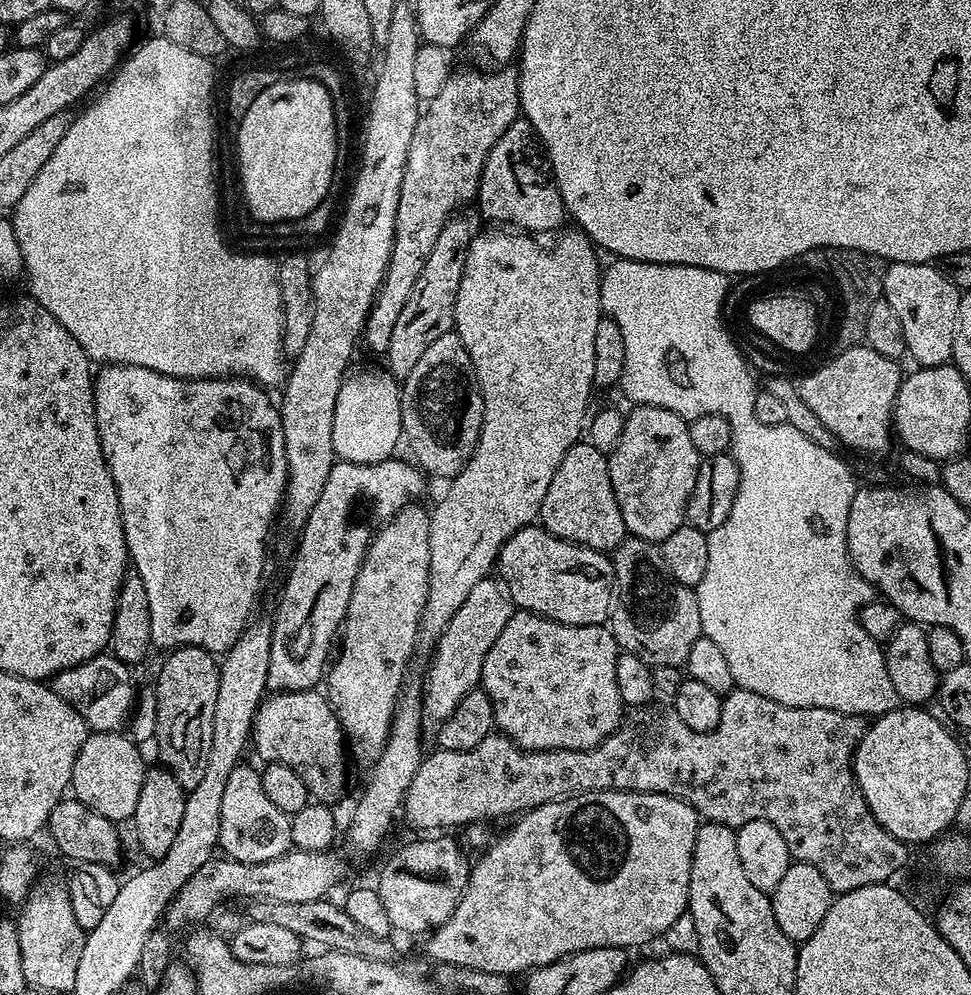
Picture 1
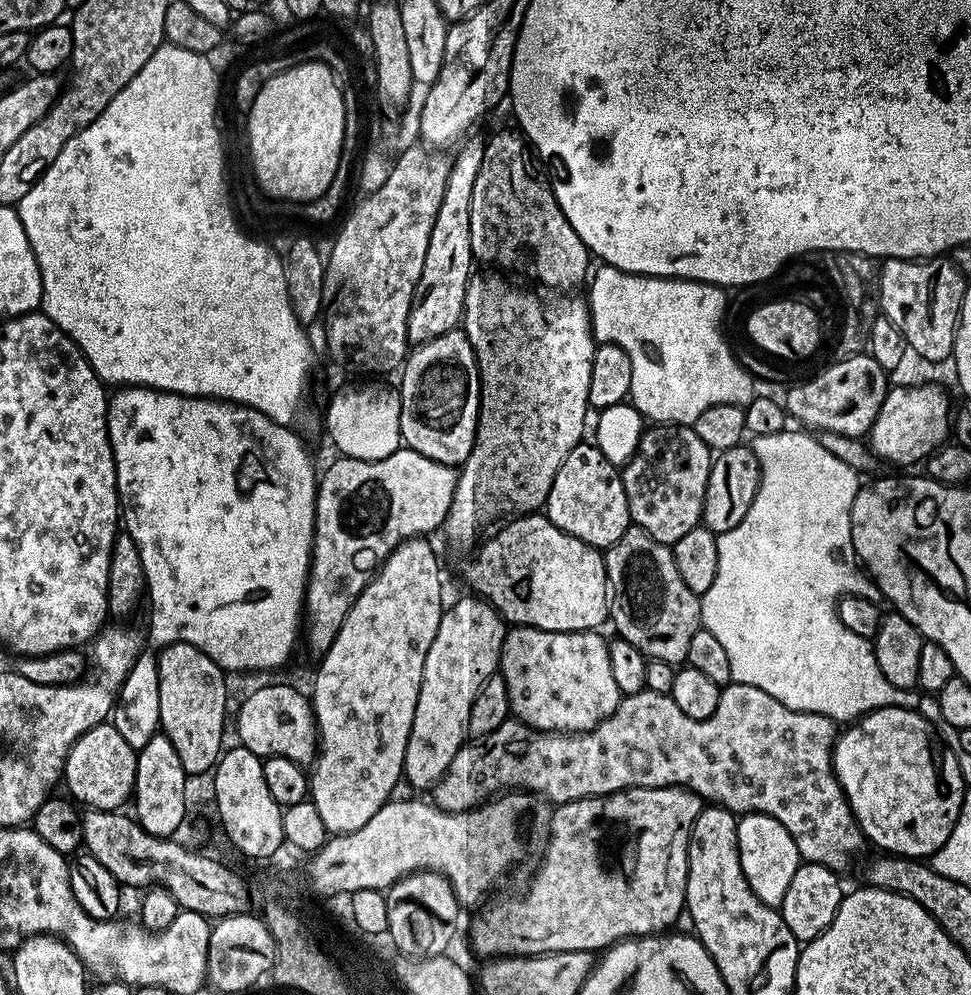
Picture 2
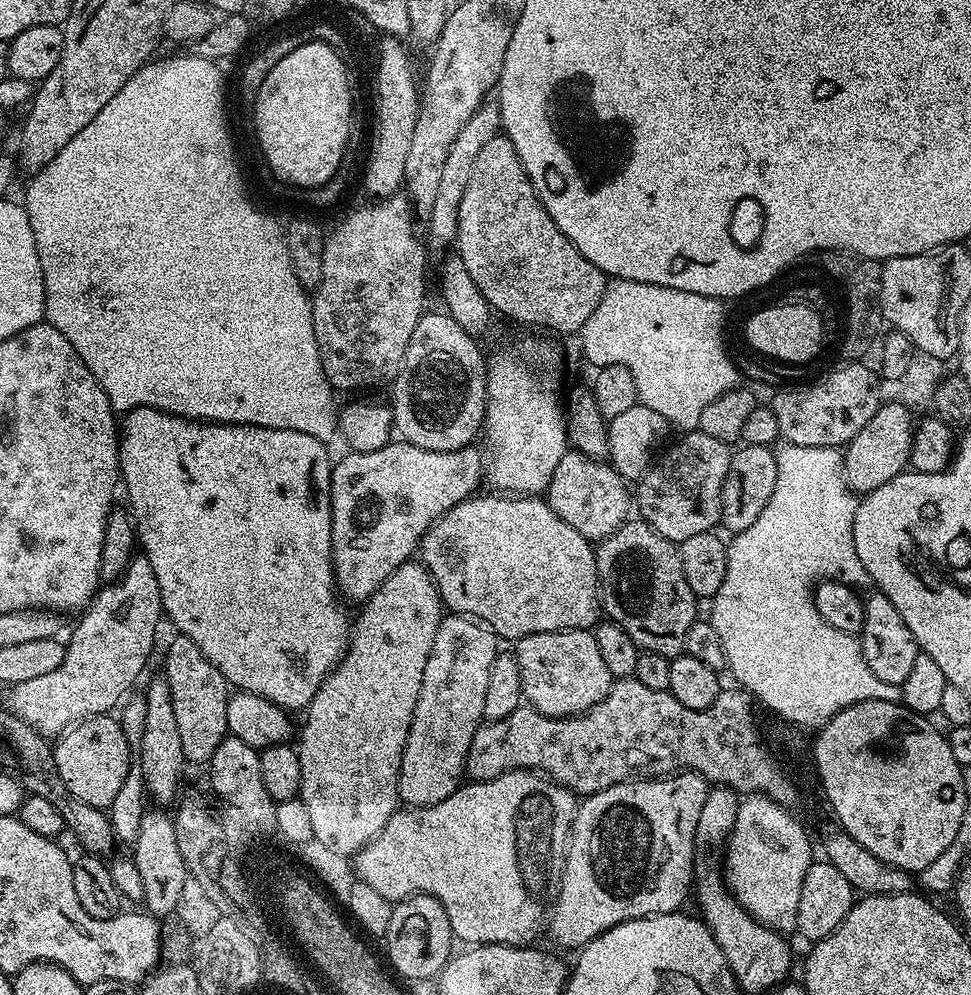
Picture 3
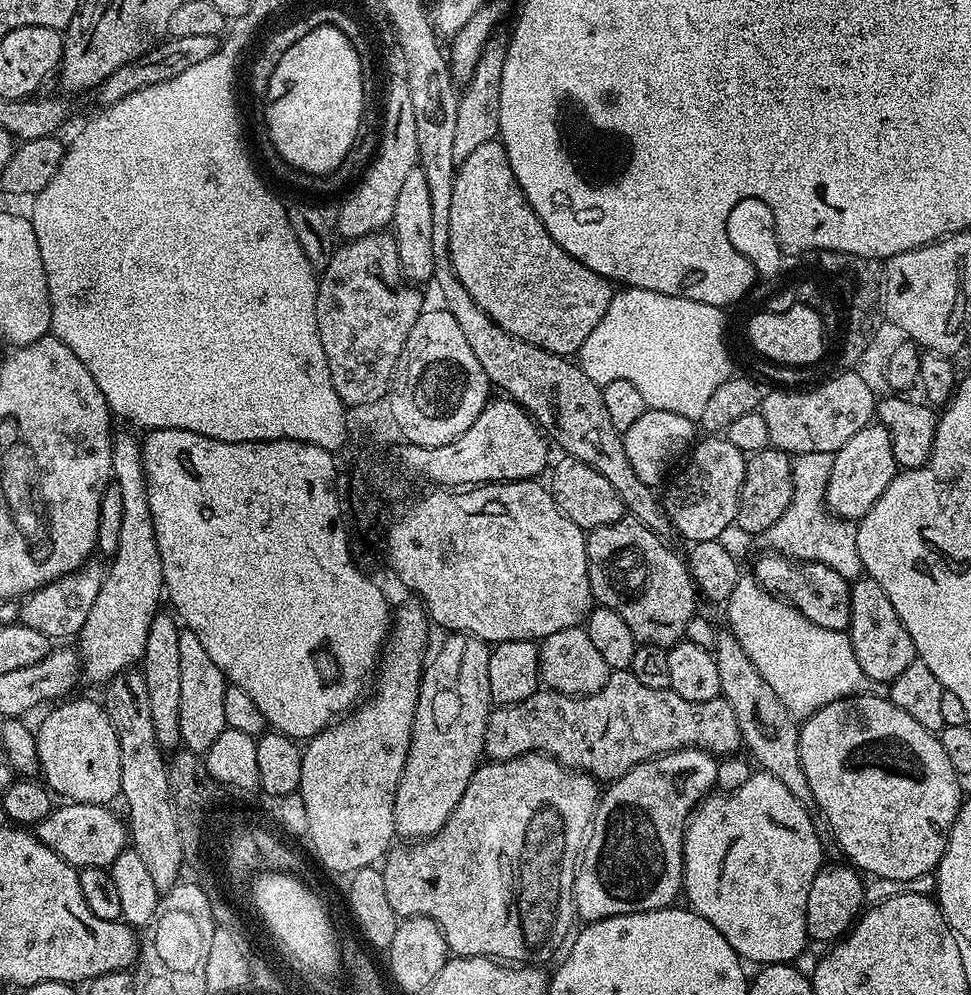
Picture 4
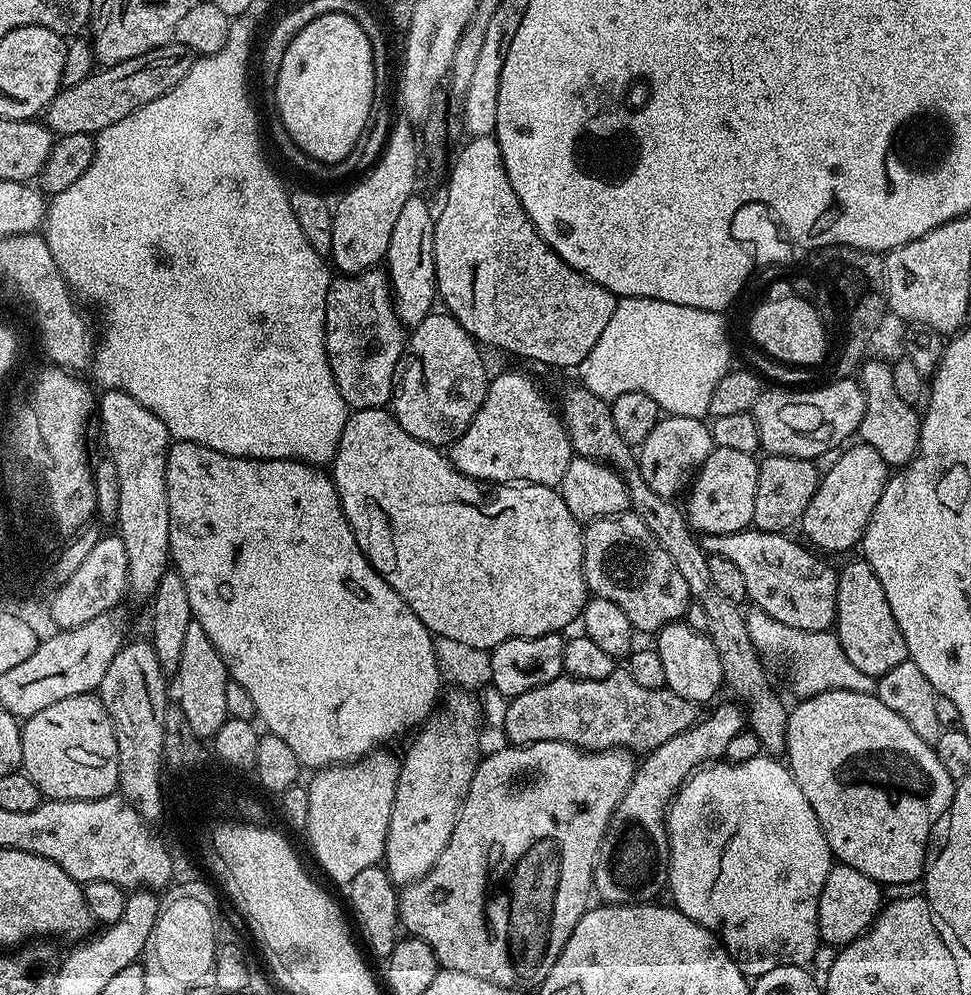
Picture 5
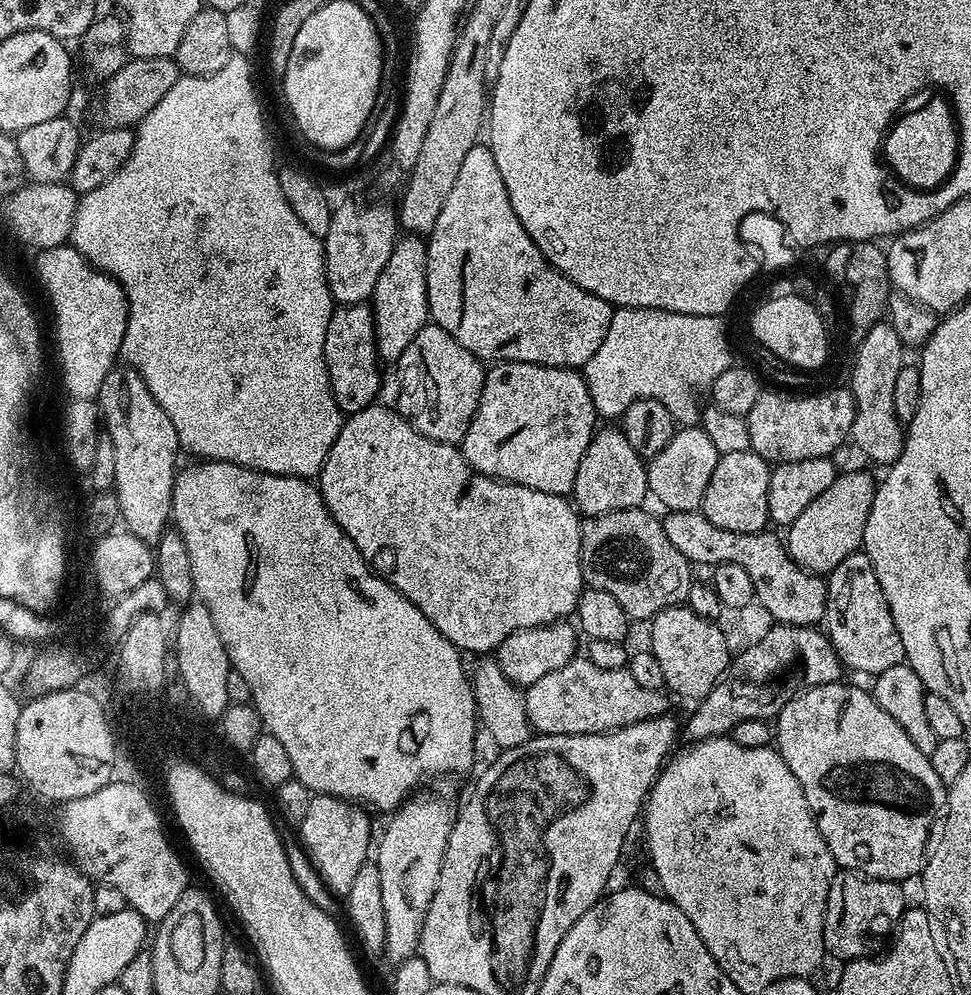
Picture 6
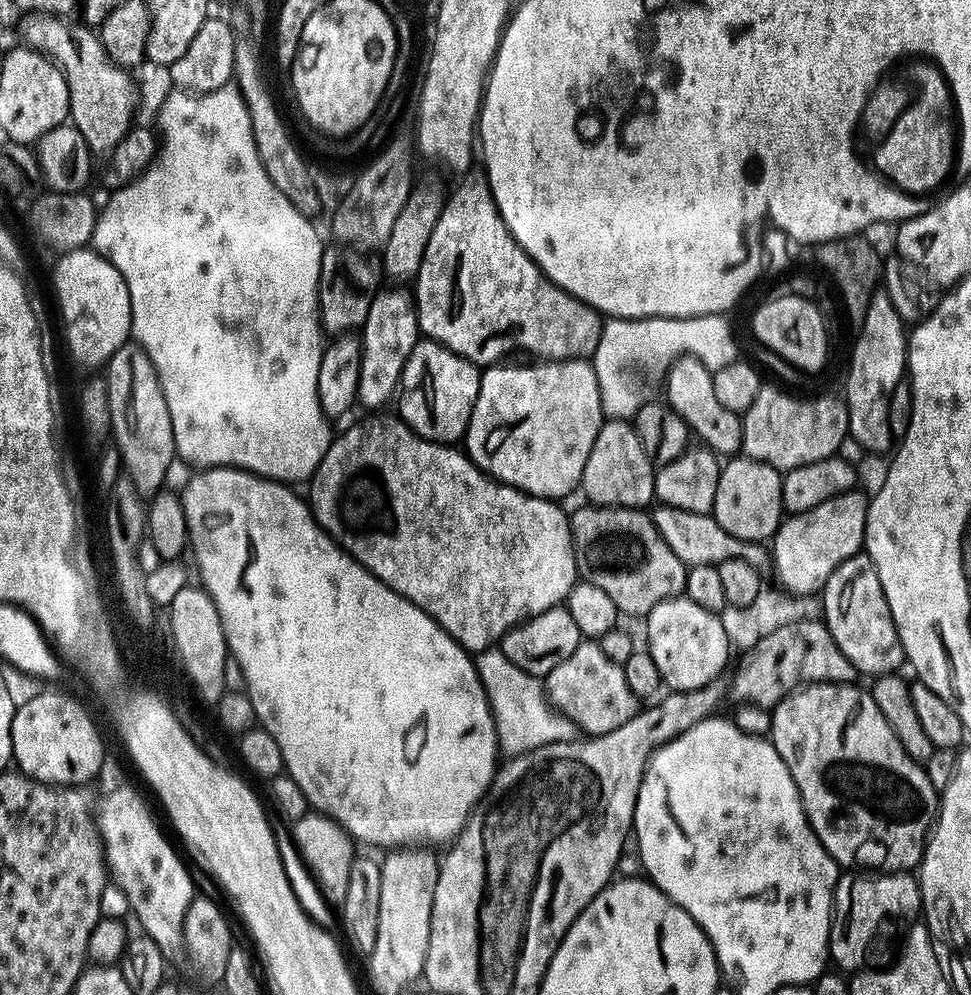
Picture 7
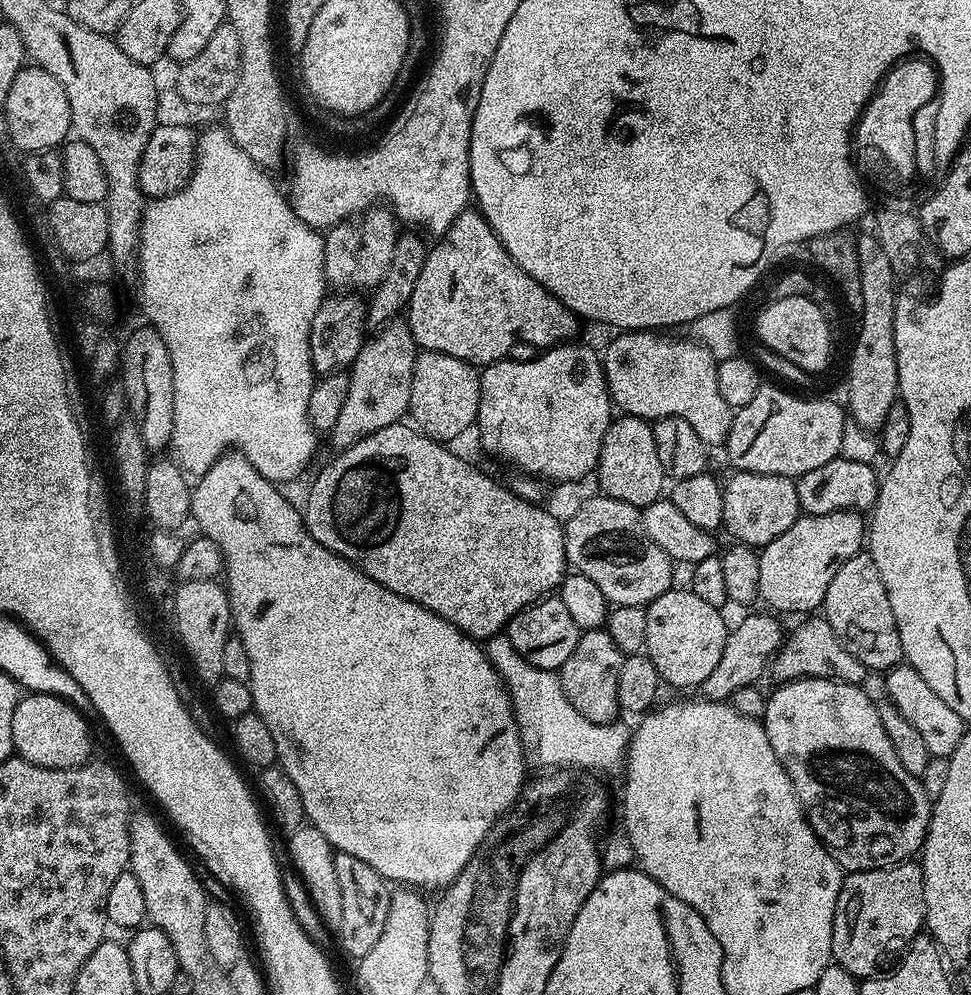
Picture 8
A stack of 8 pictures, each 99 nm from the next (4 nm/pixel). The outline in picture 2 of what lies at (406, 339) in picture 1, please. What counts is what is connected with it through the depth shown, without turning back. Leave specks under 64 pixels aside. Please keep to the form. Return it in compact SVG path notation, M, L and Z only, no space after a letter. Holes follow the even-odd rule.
M483 139L467 140L459 145L461 148L457 150L456 156L451 157L452 169L446 178L446 194L442 194L442 206L438 206L434 230L430 230L430 246L426 246L426 266L422 266L422 278L418 278L418 286L414 290L408 315L408 339L413 345L423 344L438 334L453 331L461 323L464 314L468 281L474 272L474 257L470 246L470 198L474 198L474 182L478 178L478 169L482 167L485 146Z

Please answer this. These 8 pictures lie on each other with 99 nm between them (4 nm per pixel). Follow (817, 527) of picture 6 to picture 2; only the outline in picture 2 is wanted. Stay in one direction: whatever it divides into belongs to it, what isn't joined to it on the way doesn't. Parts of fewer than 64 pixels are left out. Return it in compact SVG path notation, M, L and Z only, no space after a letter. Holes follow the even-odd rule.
M938 384L889 387L870 433L872 448L882 459L892 464L916 464L921 459L921 463L949 439L954 408L948 405L948 396Z

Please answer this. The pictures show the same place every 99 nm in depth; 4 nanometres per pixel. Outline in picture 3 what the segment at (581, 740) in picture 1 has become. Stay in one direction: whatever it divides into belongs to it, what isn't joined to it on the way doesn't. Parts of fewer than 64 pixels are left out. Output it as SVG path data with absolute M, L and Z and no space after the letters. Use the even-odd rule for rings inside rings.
M572 628L568 632L543 632L530 634L515 641L514 655L518 662L518 670L522 674L522 690L524 700L531 707L547 716L577 716L580 712L590 710L590 706L598 706L602 698L610 694L614 677L606 670L606 661L598 651L598 642L591 631L583 628Z

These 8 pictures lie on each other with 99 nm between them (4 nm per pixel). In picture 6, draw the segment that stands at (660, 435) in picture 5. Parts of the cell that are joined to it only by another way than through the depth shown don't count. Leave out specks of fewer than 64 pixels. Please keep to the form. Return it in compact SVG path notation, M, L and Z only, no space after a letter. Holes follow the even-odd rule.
M684 426L672 433L670 442L656 456L647 461L648 491L660 504L665 504L668 512L694 512L703 505L706 486L710 486L710 474L714 474L714 466L718 466L720 452L710 442L710 438L704 433L703 427Z

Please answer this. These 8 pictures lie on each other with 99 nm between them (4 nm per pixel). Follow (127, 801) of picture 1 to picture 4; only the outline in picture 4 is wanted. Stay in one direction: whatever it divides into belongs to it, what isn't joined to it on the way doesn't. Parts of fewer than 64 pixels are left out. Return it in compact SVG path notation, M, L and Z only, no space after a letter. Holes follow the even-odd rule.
M65 699L49 707L40 728L35 729L40 759L39 775L43 783L57 797L64 796L60 798L65 801L74 804L111 805L111 800L116 800L121 795L122 769L118 734L99 699L72 699Z

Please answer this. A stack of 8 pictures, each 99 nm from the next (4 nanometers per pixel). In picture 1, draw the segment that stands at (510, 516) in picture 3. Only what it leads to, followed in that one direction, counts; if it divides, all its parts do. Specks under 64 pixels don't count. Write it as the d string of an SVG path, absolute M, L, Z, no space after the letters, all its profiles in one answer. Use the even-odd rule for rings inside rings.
M529 526L518 530L504 543L498 561L498 576L508 593L508 599L517 609L525 612L536 612L539 616L563 624L604 624L611 617L616 582L611 559L593 548L559 540L543 526Z

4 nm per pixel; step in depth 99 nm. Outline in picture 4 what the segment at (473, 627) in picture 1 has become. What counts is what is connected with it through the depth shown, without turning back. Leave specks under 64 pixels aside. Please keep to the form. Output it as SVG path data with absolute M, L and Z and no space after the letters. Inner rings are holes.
M464 632L445 635L436 657L427 661L412 723L410 750L394 802L396 836L419 842L433 836L450 818L466 794L470 778L482 763L488 717L494 707L490 694L489 645Z

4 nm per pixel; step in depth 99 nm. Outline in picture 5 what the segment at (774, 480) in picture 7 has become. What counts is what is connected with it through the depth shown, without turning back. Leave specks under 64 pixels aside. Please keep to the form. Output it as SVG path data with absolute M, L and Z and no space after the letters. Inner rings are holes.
M713 447L712 453L708 455L686 492L688 523L697 533L706 536L725 536L743 532L752 524L754 518L759 469L757 457L753 454L741 454L738 450Z

